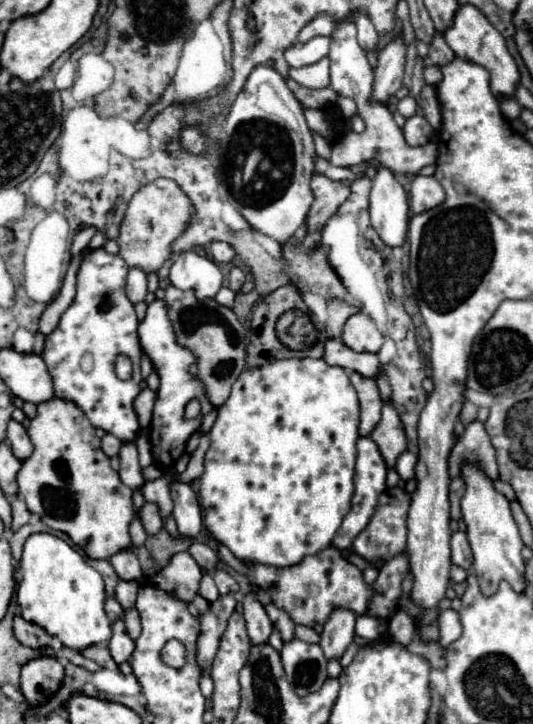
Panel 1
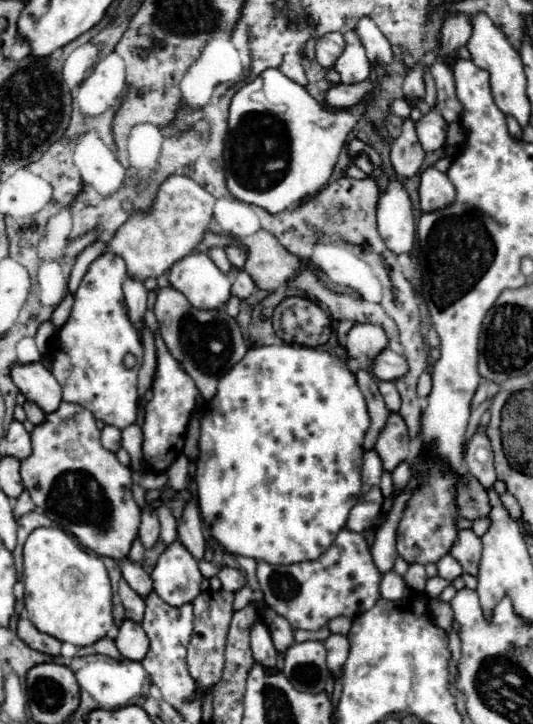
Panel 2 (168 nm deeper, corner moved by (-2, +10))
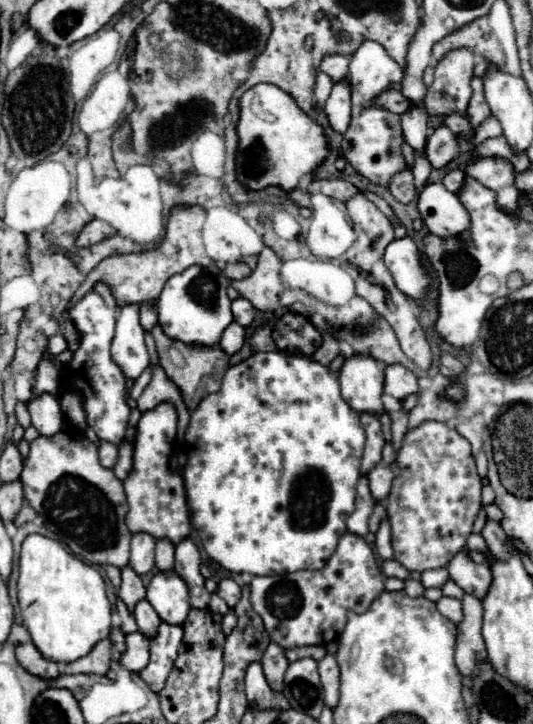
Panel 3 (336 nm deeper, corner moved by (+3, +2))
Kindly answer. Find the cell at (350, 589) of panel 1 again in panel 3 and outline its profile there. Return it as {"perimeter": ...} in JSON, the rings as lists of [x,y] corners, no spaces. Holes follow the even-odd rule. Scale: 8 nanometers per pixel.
{"perimeter":[[[346,532],[322,570],[254,576],[250,590],[252,608],[264,620],[270,640],[288,650],[292,646],[326,644],[326,634],[336,640],[348,622],[348,612],[366,612],[374,598],[384,592],[384,574],[364,538]]]}

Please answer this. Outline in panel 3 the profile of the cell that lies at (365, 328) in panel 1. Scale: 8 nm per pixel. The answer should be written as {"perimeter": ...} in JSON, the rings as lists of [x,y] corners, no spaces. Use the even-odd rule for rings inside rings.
{"perimeter":[[[354,354],[340,368],[340,388],[344,400],[356,412],[382,412],[382,364],[368,354]]]}

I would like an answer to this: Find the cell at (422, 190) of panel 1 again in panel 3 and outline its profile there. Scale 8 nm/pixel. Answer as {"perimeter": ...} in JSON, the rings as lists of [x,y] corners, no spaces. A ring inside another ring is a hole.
{"perimeter":[[[440,182],[426,184],[420,190],[418,210],[426,228],[438,236],[454,236],[468,228],[468,212],[454,192],[448,192]]]}

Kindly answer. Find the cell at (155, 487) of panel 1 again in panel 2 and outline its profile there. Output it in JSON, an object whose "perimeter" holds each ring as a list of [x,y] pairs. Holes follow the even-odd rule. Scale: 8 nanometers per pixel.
{"perimeter":[[[167,506],[157,508],[157,516],[161,522],[161,540],[165,546],[169,546],[171,542],[177,540],[177,520],[173,518],[173,514]]]}

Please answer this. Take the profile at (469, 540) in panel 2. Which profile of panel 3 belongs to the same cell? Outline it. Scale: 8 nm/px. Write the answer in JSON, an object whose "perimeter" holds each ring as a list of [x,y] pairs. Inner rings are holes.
{"perimeter":[[[460,550],[448,564],[448,574],[450,578],[466,592],[476,598],[484,596],[488,590],[488,580],[492,580],[488,572],[488,564],[476,564],[468,550]]]}

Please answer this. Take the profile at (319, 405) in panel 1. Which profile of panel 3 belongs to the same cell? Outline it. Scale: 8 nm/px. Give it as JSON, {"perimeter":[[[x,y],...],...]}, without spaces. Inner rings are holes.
{"perimeter":[[[256,352],[250,358],[230,366],[222,378],[220,390],[214,394],[208,394],[198,408],[190,416],[190,426],[186,432],[186,442],[188,442],[188,462],[184,466],[184,486],[186,486],[186,496],[188,496],[188,506],[190,506],[190,518],[192,526],[200,532],[200,542],[206,550],[206,554],[216,560],[220,566],[224,566],[230,572],[248,572],[254,576],[268,576],[270,574],[288,574],[288,572],[298,572],[298,570],[320,570],[328,562],[328,556],[332,554],[332,548],[336,548],[336,540],[346,532],[344,528],[344,516],[354,510],[354,498],[356,498],[356,484],[360,478],[360,458],[364,450],[364,428],[360,424],[360,416],[356,410],[348,406],[348,402],[340,396],[340,384],[338,378],[320,362],[308,358],[308,356],[292,356],[288,352]],[[306,476],[308,486],[318,486],[318,494],[326,494],[330,500],[326,502],[326,518],[318,526],[296,526],[292,522],[292,512],[290,512],[290,500],[292,500],[292,490],[298,478]]]}

